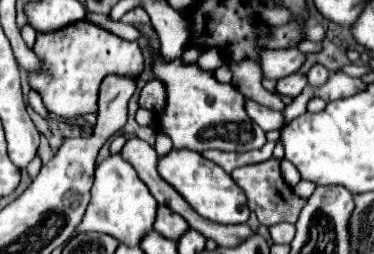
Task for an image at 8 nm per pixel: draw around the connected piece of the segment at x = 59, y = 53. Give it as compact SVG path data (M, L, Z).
M86 20L54 32L36 32L32 52L42 60L40 70L28 72L28 84L42 96L48 112L60 118L80 118L98 110L100 82L108 74L138 78L144 70L144 56L138 42L126 42Z

